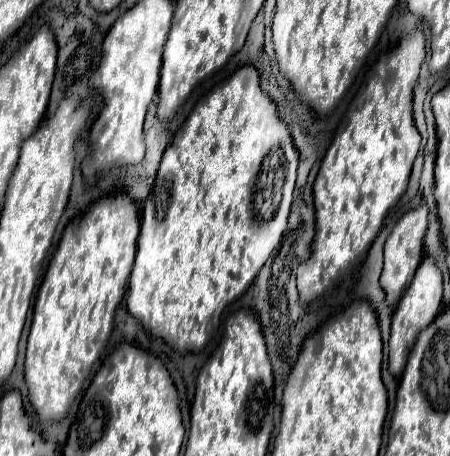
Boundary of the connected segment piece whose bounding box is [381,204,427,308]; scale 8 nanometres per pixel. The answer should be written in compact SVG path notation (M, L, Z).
M421 204L415 210L409 210L391 230L387 242L385 242L385 266L383 266L383 274L381 274L381 286L387 294L387 304L391 308L395 308L395 304L399 302L399 298L403 296L403 292L407 290L409 282L413 280L413 274L423 258L423 236L427 232L427 206Z

